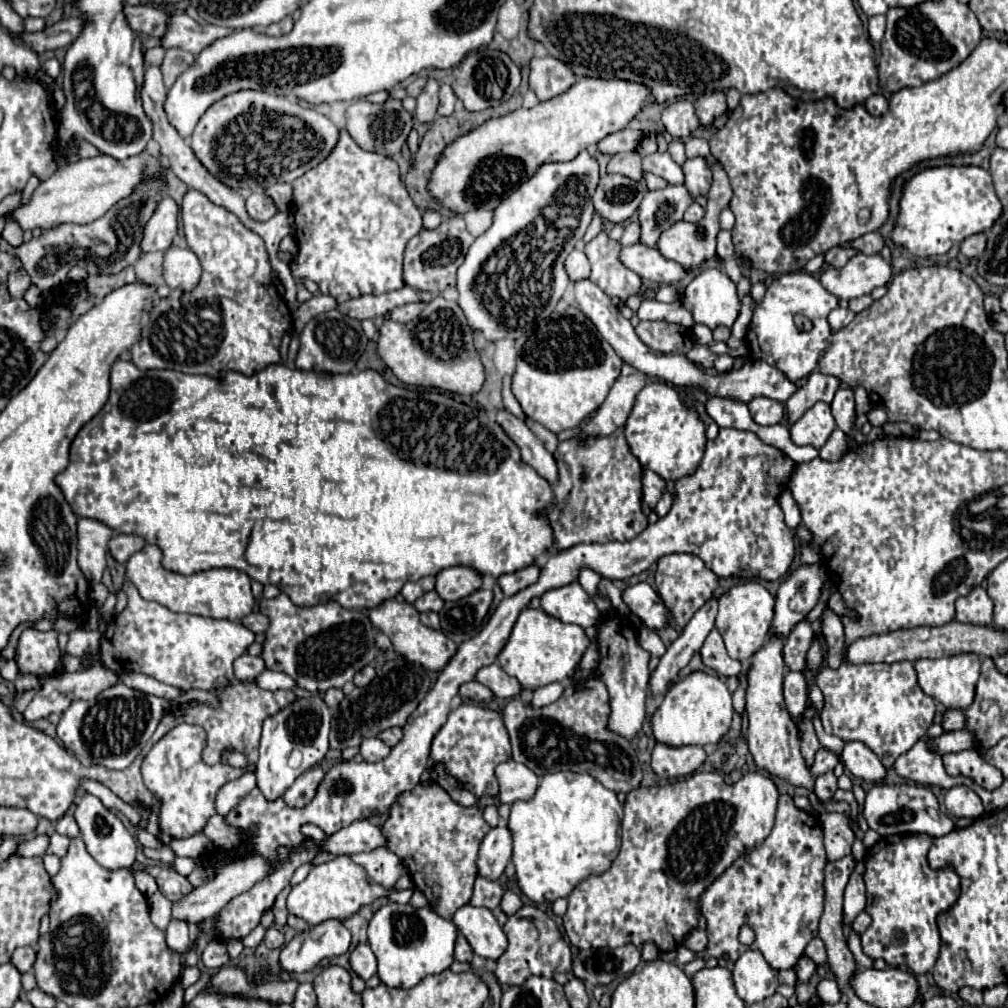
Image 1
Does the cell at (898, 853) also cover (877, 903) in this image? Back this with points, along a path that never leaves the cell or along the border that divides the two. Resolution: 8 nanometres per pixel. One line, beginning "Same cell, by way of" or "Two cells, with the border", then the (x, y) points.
Same cell, by way of (897, 880), (901, 902)

